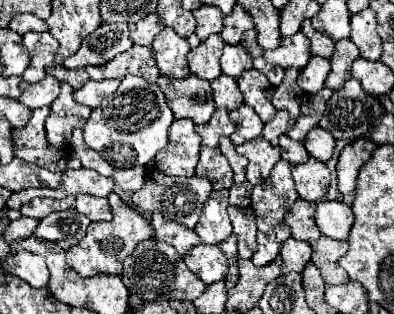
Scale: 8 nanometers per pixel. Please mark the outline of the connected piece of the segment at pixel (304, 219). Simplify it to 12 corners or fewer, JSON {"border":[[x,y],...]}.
{"border":[[294,202],[284,222],[292,238],[312,244],[322,236],[314,202]]}

